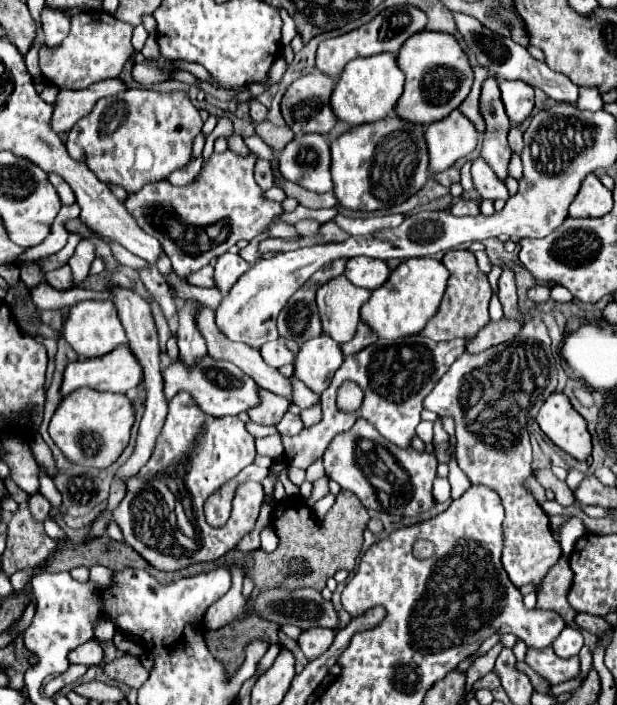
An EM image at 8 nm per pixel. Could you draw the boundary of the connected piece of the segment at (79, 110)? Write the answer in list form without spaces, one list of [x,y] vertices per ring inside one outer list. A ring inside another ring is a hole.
[[[121,78],[113,80],[101,80],[97,84],[91,84],[89,88],[83,90],[61,90],[55,102],[53,118],[51,118],[51,128],[59,132],[69,132],[83,116],[87,116],[95,102],[103,96],[117,96],[125,92],[127,86]]]

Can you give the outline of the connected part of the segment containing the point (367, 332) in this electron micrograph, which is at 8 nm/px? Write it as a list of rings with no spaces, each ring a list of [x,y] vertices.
[[[359,324],[357,326],[357,332],[355,332],[355,336],[349,340],[349,342],[345,342],[345,344],[341,344],[341,350],[343,350],[343,354],[345,356],[349,356],[349,354],[357,354],[359,350],[363,350],[365,346],[369,346],[369,344],[373,344],[377,340],[377,336],[375,336],[375,332],[367,326],[367,324]]]

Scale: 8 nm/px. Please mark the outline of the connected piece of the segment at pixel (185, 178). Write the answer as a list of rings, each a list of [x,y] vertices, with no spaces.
[[[202,155],[195,159],[190,160],[190,162],[181,168],[180,170],[174,171],[168,178],[169,182],[175,186],[184,186],[193,181],[193,179],[200,172],[203,163]]]

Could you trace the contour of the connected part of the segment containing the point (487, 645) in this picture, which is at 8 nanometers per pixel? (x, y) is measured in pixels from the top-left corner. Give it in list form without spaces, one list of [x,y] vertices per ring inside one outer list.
[[[494,634],[493,636],[489,637],[487,640],[485,640],[479,649],[472,654],[471,656],[468,657],[469,660],[474,661],[478,657],[484,655],[487,653],[495,644],[499,642],[500,639],[500,634]]]

